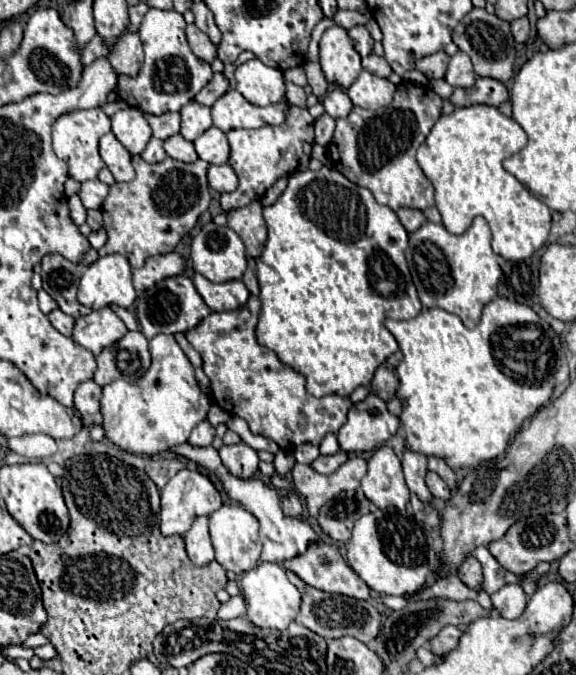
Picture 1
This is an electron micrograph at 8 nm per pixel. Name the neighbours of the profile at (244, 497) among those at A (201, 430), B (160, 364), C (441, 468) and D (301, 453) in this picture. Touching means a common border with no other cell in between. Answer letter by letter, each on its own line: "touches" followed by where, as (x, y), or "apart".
A: touches (197, 446)
B: touches (177, 446)
C: apart
D: apart

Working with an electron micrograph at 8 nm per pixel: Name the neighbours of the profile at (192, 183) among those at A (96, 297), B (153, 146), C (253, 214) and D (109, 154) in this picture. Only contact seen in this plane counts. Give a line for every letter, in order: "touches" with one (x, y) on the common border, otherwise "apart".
A: touches (120, 254)
B: touches (151, 162)
C: apart
D: touches (134, 172)

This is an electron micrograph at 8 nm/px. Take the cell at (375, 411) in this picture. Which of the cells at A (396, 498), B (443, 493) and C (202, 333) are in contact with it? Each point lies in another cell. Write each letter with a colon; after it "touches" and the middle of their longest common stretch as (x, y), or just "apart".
A: touches (377, 448)
B: apart
C: touches (346, 419)

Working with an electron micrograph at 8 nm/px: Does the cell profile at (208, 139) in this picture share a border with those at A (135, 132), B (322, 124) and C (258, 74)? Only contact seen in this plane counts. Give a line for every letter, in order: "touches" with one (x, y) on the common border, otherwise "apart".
A: apart
B: apart
C: apart

